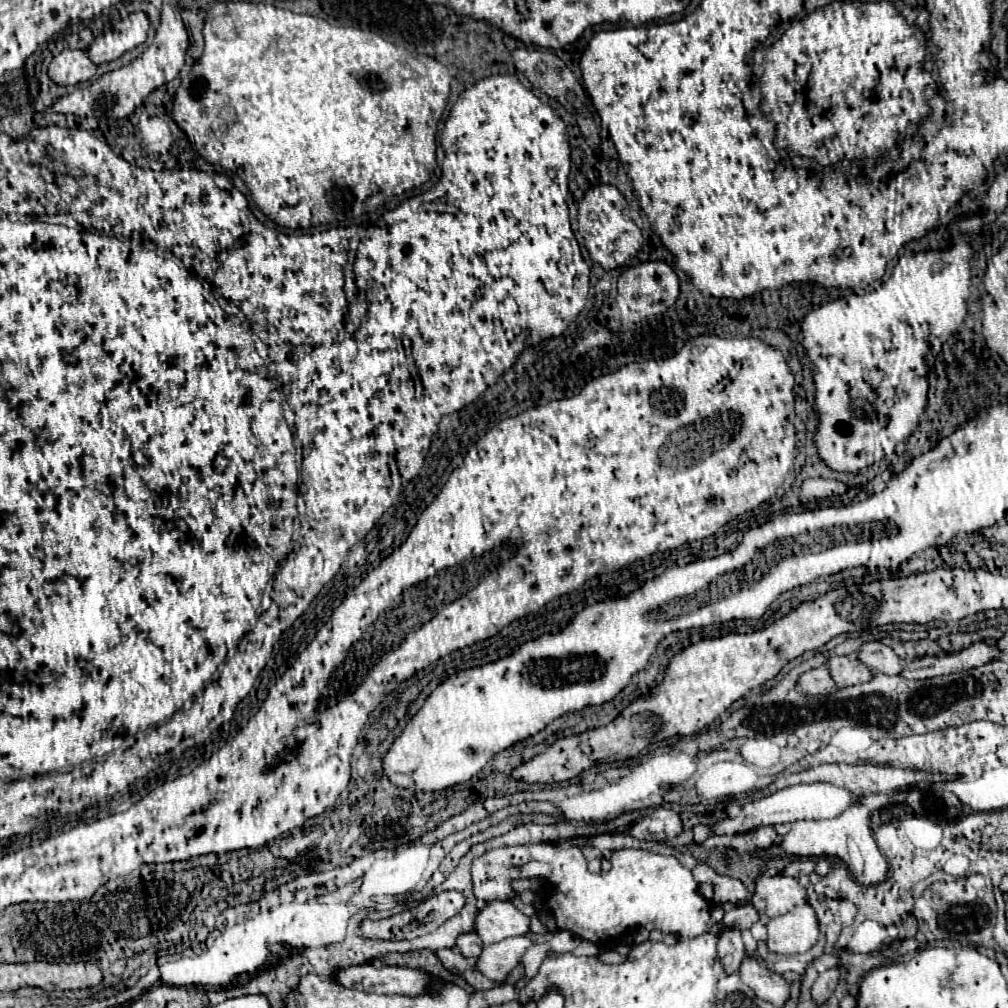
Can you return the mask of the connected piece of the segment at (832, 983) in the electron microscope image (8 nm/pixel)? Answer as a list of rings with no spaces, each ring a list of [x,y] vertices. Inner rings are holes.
[[[829,968],[827,972],[823,972],[817,980],[815,980],[815,984],[813,984],[813,988],[811,988],[811,1000],[815,1002],[815,1004],[825,1004],[825,1000],[831,996],[831,992],[835,990],[835,986],[837,986],[837,982],[839,982],[839,978],[841,978],[841,970],[839,968]]]

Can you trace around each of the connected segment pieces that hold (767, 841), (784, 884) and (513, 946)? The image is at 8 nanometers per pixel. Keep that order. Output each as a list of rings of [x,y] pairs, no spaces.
[[[761,826],[757,830],[752,831],[753,840],[757,849],[766,850],[769,846],[773,845],[777,832],[773,826]]]
[[[779,874],[773,878],[761,876],[757,880],[751,904],[759,914],[777,918],[781,914],[787,914],[793,906],[801,904],[803,900],[805,900],[805,888],[801,888],[795,878]]]
[[[527,936],[505,938],[503,942],[483,948],[483,954],[479,956],[475,968],[487,978],[491,978],[493,982],[503,984],[507,974],[521,962],[521,956],[529,946],[531,946],[531,940]]]

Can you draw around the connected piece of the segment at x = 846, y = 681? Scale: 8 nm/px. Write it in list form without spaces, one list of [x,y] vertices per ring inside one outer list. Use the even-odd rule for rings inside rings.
[[[833,656],[829,658],[829,670],[839,688],[865,684],[873,678],[873,672],[857,656]]]

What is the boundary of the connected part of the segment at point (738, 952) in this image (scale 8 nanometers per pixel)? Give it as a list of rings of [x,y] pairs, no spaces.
[[[727,930],[727,934],[721,934],[717,952],[725,974],[735,974],[741,966],[741,960],[745,958],[745,944],[741,940],[741,932]]]

